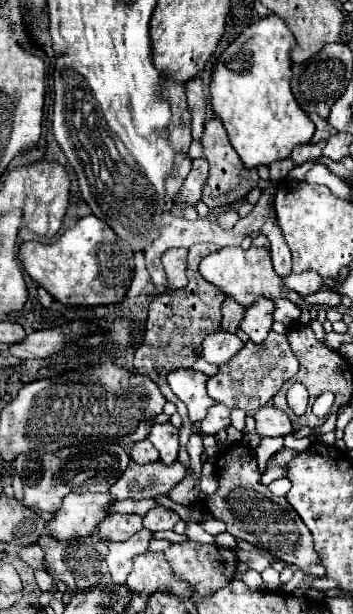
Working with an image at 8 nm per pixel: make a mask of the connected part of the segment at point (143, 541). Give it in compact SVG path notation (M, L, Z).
M141 529L139 533L135 533L131 539L123 541L123 543L109 543L109 555L107 555L107 565L109 565L109 573L115 585L125 585L125 579L133 567L133 559L141 553L147 551L151 539L151 531Z

